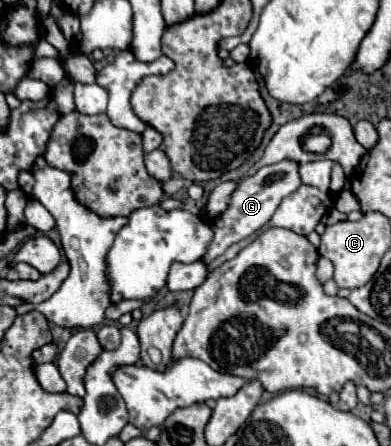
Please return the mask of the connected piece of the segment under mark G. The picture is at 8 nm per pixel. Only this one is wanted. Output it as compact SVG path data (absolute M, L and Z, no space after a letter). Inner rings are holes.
M284 160L284 162L278 162L278 164L262 166L256 174L240 178L236 188L234 188L234 192L232 192L232 196L230 196L228 208L218 218L210 220L210 228L214 232L214 238L212 238L210 246L208 246L202 262L204 264L212 262L214 258L222 256L226 252L226 248L230 248L232 244L240 242L242 238L248 238L256 230L260 230L272 218L272 214L280 206L282 198L292 194L300 184L302 184L302 180L298 176L298 164L292 162L292 160Z

